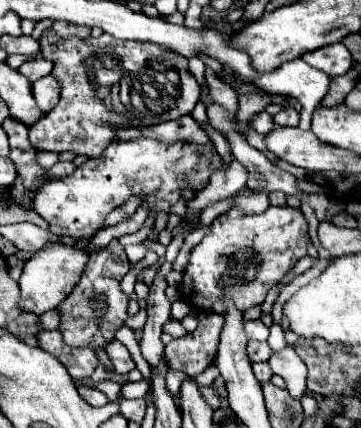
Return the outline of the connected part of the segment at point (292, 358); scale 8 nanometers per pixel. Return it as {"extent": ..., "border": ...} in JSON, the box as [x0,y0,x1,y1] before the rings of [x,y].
{"extent":[269,345,307,399],"border":[[[287,345],[285,349],[281,349],[279,353],[273,353],[269,359],[271,371],[279,377],[283,377],[283,381],[287,383],[287,391],[295,397],[301,399],[301,395],[305,393],[305,381],[307,381],[307,367],[305,363],[299,359],[299,355],[295,353],[295,349],[291,345]]]}

